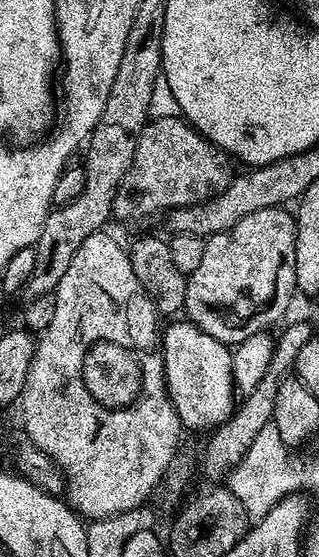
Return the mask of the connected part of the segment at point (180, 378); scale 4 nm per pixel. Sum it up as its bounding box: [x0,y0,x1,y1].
[162,321,234,431]

